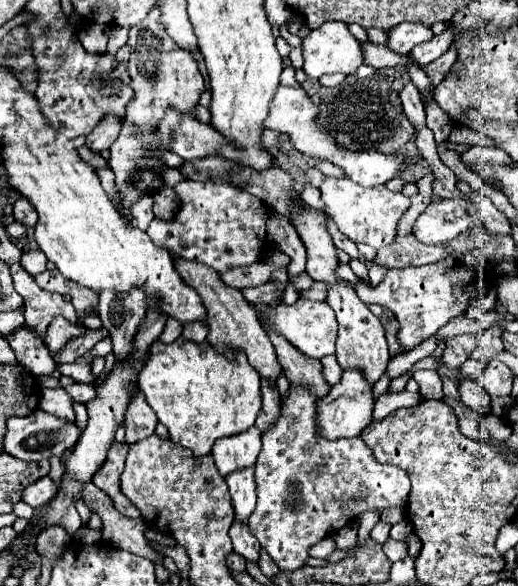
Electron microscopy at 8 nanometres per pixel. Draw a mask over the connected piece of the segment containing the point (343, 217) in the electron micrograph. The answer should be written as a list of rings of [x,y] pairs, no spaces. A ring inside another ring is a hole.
[[[326,177],[320,185],[322,201],[326,203],[326,213],[334,219],[338,229],[354,243],[366,243],[370,247],[386,247],[394,241],[398,221],[410,207],[410,197],[404,193],[394,193],[386,185],[362,187],[350,179]]]

